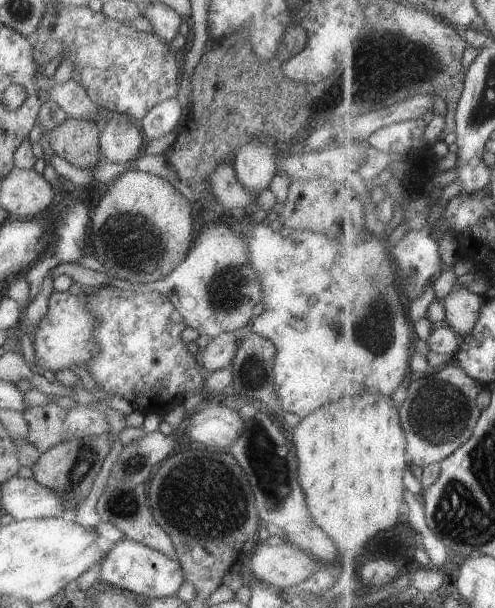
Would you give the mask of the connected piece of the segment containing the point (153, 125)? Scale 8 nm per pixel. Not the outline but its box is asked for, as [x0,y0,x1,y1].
[139,98,181,142]

